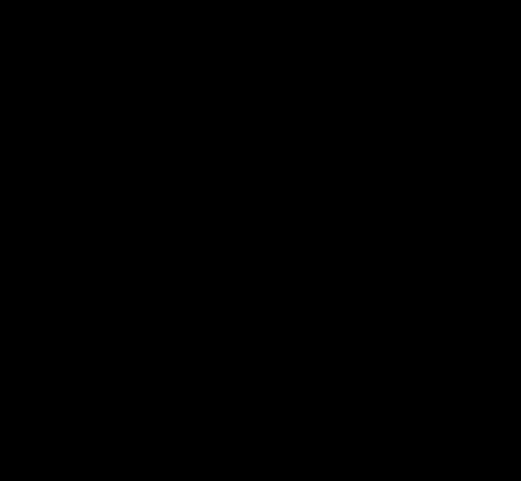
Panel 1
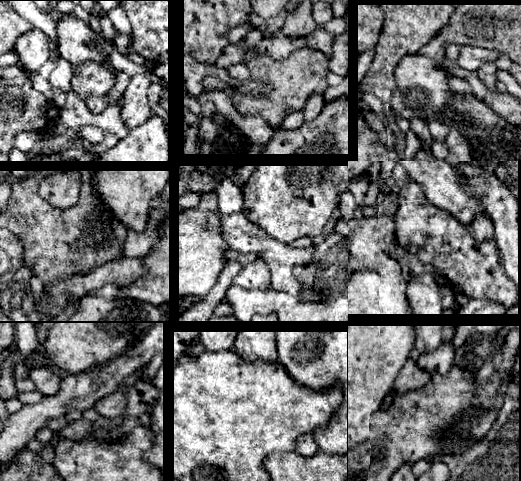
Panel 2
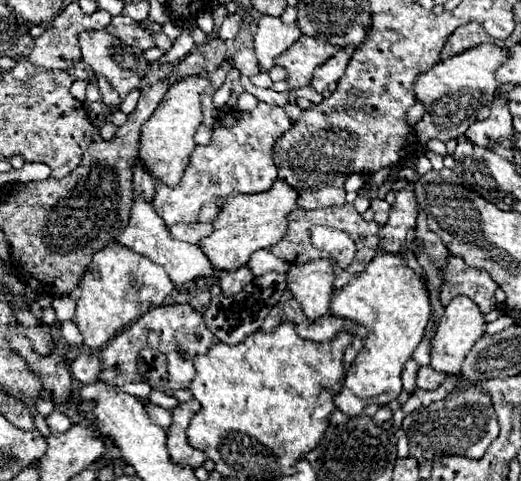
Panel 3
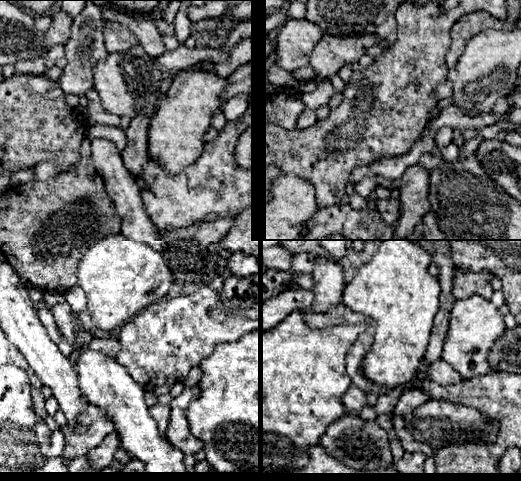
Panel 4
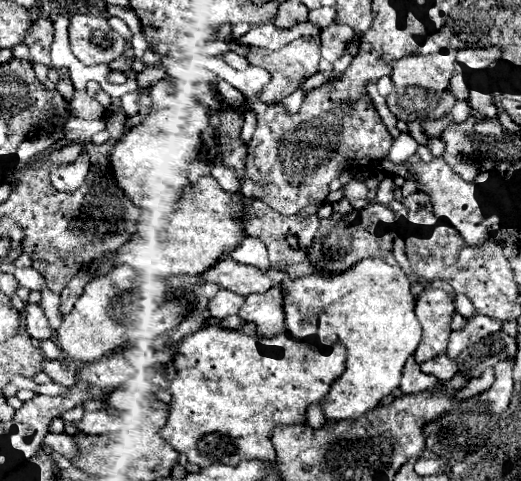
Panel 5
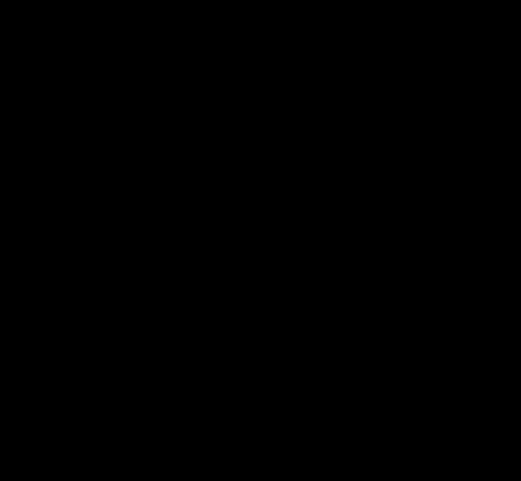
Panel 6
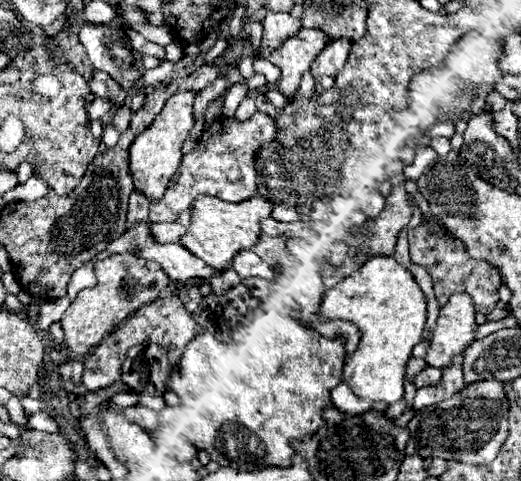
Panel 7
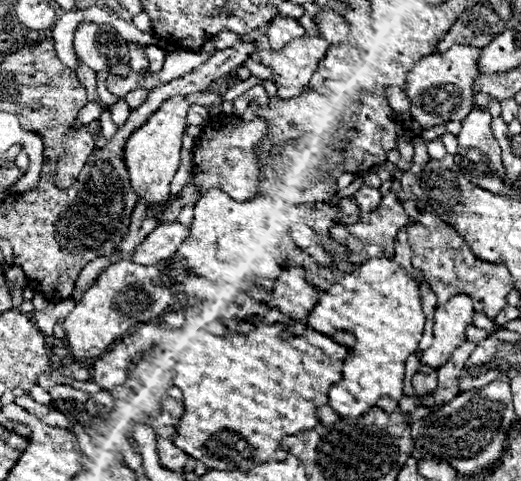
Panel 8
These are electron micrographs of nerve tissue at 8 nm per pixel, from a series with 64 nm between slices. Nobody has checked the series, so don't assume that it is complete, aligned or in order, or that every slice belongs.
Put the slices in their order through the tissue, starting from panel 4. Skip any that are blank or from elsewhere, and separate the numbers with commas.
4, 3, 7, 8, 5, 2

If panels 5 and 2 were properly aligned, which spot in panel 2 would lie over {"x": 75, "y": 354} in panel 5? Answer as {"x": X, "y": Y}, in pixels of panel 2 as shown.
{"x": 64, "y": 362}

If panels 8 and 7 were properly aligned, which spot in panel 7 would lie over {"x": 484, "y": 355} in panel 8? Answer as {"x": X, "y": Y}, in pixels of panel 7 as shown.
{"x": 481, "y": 352}

